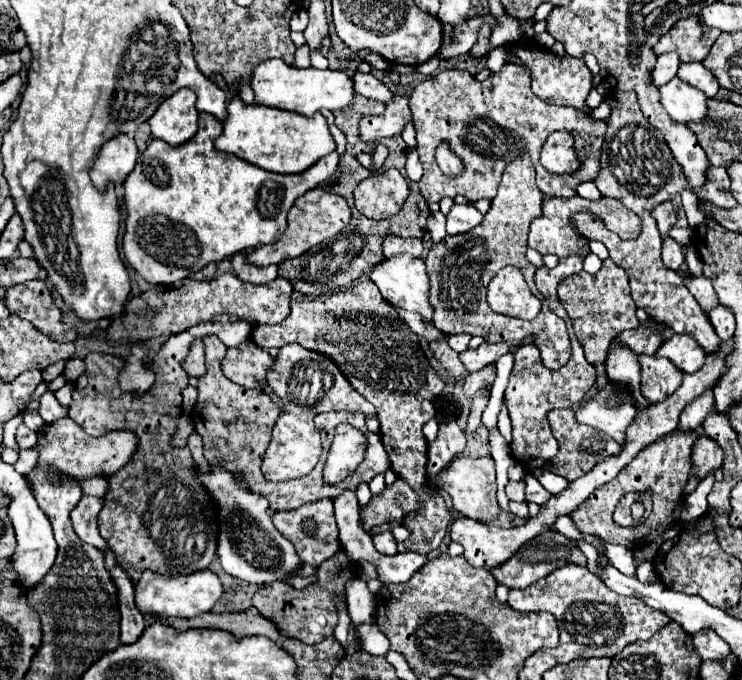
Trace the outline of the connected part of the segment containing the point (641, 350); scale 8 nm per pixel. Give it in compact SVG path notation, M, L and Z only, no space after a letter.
M641 324L639 328L631 328L627 332L621 332L621 342L627 344L635 354L655 354L661 344L665 342L667 326L647 326Z

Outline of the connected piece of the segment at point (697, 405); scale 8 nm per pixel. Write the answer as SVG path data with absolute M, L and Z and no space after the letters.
M705 392L703 396L699 396L697 400L689 402L681 416L679 416L679 426L677 430L679 432L697 432L699 426L703 424L705 416L715 408L715 400L713 400L713 394L711 392Z

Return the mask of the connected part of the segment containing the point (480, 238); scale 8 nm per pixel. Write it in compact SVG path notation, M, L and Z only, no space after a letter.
M523 154L511 164L507 164L499 192L493 198L493 204L485 214L483 222L465 234L445 236L437 246L429 250L425 264L427 264L427 274L431 278L429 300L431 306L435 308L433 324L441 332L445 334L467 332L471 336L483 336L485 342L519 342L527 334L533 334L537 336L537 348L541 350L543 364L553 370L565 366L571 356L571 340L565 322L559 316L555 316L551 310L547 310L545 304L537 318L521 320L521 318L511 318L493 312L485 300L487 284L503 266L509 264L517 266L523 272L535 296L539 300L543 298L535 286L537 268L525 256L529 224L533 218L539 216L543 200L545 196L539 192L535 184L535 168L529 160L529 154Z

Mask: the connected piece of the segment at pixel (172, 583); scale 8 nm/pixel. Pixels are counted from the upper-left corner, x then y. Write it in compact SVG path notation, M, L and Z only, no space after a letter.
M199 570L187 576L159 576L157 572L143 572L141 580L135 584L135 604L143 616L155 614L155 616L193 618L203 612L211 612L221 592L223 592L221 582L211 570Z

